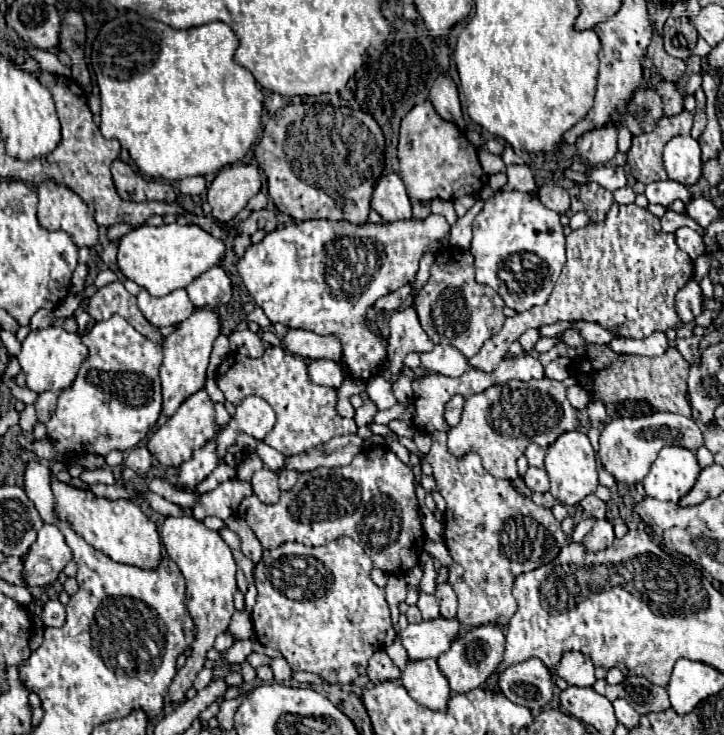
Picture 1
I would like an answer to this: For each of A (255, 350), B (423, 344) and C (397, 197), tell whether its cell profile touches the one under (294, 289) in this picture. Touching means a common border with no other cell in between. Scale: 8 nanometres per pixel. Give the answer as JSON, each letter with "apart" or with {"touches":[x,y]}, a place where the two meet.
{"A":"apart","B":{"touches":[386,346]},"C":{"touches":[398,220]}}

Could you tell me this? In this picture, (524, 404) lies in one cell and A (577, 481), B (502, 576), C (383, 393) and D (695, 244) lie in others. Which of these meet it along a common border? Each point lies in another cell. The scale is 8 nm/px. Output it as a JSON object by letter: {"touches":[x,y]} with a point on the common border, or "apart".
{"A":{"touches":[560,433]},"B":{"touches":[479,456]},"C":"apart","D":"apart"}

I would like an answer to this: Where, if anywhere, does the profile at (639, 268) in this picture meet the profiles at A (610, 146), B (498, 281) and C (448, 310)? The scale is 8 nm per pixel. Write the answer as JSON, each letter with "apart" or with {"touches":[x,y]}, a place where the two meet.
{"A":"apart","B":{"touches":[556,282]},"C":{"touches":[487,339]}}

